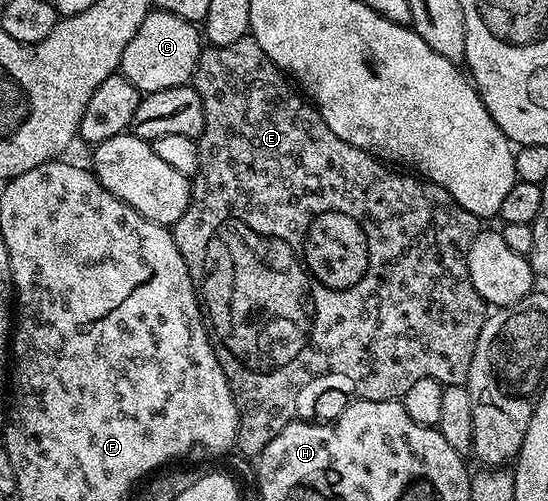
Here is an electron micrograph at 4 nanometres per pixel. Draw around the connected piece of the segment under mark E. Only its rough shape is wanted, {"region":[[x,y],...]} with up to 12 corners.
{"region":[[203,49],[172,233],[250,460],[470,378],[479,218]]}

